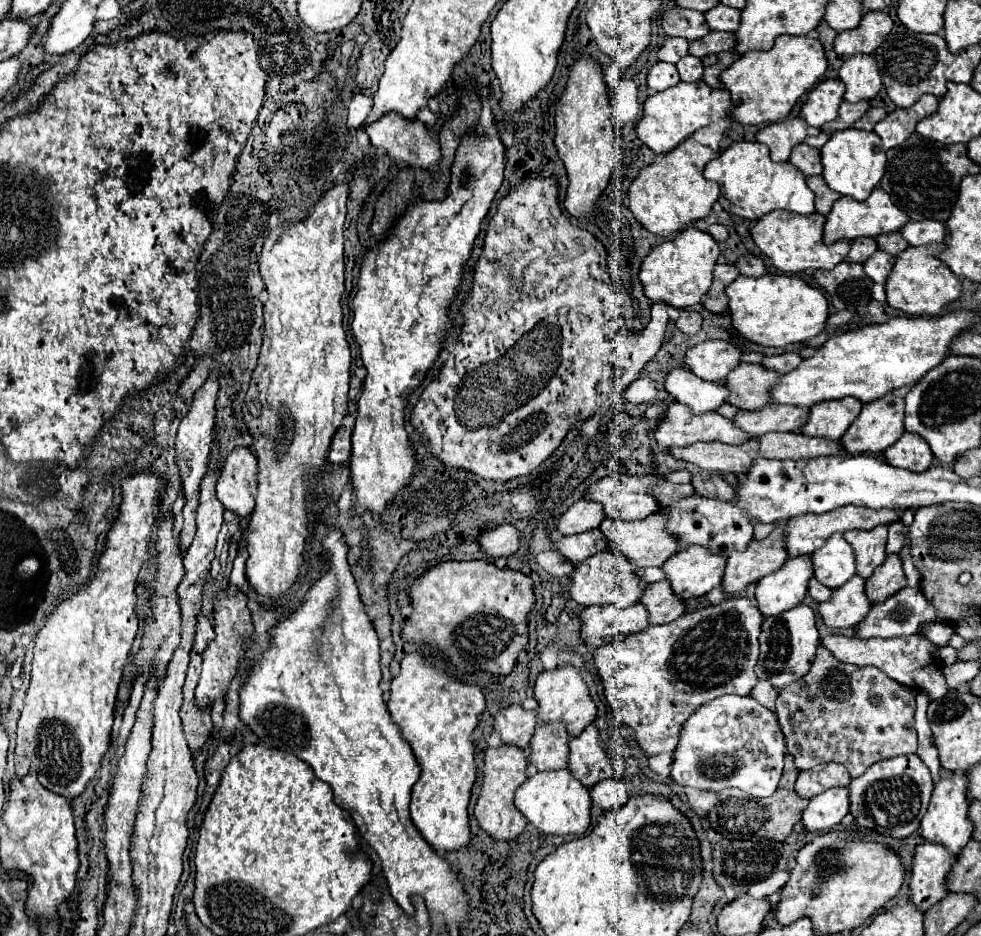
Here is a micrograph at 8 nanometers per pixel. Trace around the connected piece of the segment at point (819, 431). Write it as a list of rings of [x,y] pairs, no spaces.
[[[853,397],[837,399],[837,401],[823,401],[813,405],[809,421],[803,425],[801,433],[811,437],[827,437],[839,439],[849,425],[861,413],[861,401],[853,401]]]

